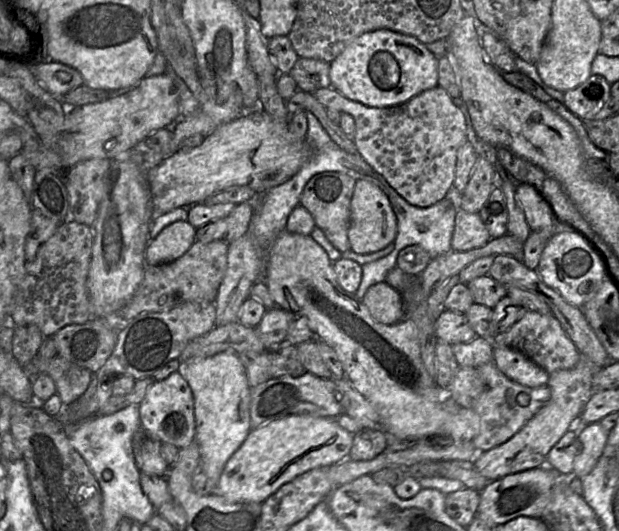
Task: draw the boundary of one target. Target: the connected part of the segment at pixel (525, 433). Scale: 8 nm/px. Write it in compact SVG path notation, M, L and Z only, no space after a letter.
M585 357L571 369L549 374L547 386L551 397L514 436L503 444L486 452L479 452L472 460L473 467L491 482L529 469L546 466L546 458L552 447L571 429L593 394L592 378L597 366Z

